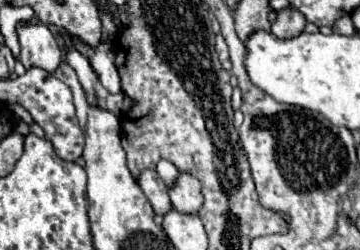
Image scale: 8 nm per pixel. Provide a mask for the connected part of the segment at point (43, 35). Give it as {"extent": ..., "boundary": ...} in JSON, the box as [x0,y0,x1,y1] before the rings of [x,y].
{"extent":[17,22,61,72],"boundary":[[[19,22],[17,34],[21,44],[21,64],[25,68],[39,66],[53,72],[61,64],[61,48],[57,46],[57,40],[47,24]]]}

